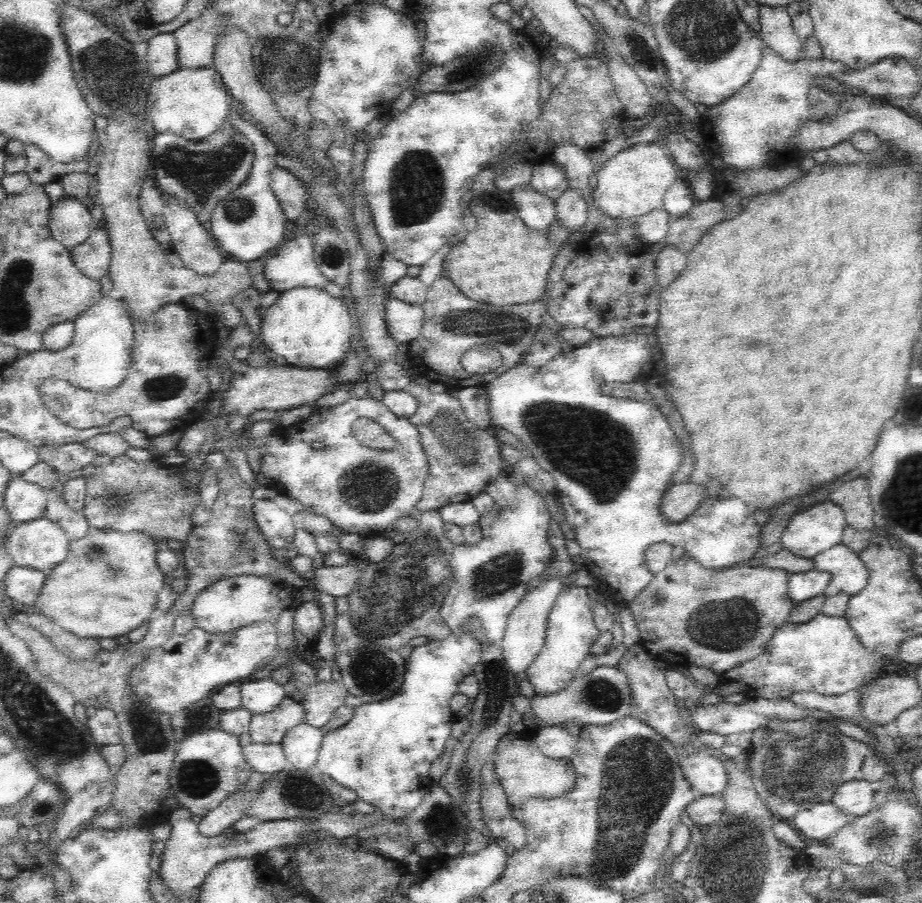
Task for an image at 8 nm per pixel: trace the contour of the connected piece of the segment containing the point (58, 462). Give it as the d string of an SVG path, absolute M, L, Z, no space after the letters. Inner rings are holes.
M84 443L44 444L38 448L39 461L54 468L57 474L73 474L87 465L92 465L97 452Z

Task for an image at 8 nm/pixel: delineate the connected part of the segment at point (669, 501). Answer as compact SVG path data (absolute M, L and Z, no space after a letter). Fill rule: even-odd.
M672 483L662 497L661 511L670 522L682 522L698 510L705 498L708 494L704 483Z

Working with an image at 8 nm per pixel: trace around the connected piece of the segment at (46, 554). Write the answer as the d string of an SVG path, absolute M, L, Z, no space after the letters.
M45 516L13 525L3 540L14 565L37 568L46 575L50 574L52 569L66 558L69 543L72 541L58 523Z

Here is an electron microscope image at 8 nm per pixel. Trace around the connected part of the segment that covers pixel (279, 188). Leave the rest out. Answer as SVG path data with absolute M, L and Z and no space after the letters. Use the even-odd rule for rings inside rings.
M282 167L273 168L270 186L282 205L287 220L296 221L306 210L309 196L308 183L302 182L293 173Z

